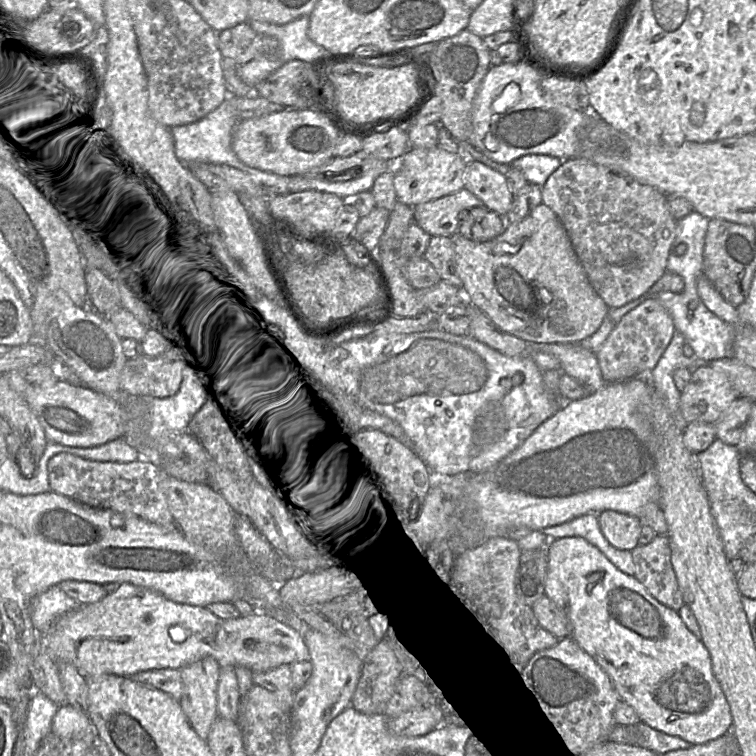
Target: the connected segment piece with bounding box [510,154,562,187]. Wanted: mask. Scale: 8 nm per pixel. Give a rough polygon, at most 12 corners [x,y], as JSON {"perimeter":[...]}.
{"perimeter":[[529,154],[510,165],[542,187],[561,163],[558,157]]}

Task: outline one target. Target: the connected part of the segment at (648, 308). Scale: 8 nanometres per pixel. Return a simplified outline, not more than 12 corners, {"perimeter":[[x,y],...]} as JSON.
{"perimeter":[[659,299],[616,323],[595,354],[605,382],[644,376],[674,332]]}

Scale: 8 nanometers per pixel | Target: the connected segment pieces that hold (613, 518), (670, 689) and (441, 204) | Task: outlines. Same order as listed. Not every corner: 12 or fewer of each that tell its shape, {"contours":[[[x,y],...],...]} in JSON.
{"contours":[[[605,510],[600,529],[617,549],[638,546],[637,516]],[[584,538],[550,540],[545,596],[641,722],[732,731],[710,653]],[[463,188],[413,207],[430,236],[457,232],[460,214],[484,206]]]}

